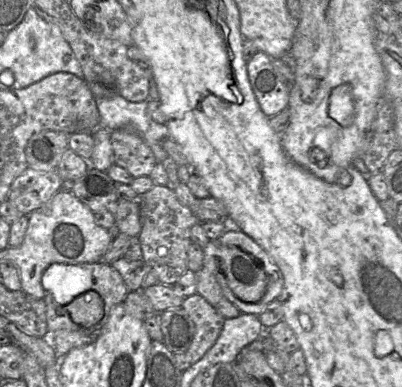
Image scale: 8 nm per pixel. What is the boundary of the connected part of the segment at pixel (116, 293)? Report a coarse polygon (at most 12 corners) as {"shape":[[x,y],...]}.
{"shape":[[104,262],[87,265],[91,290],[102,298],[106,324],[111,309],[130,292],[121,274]]}

